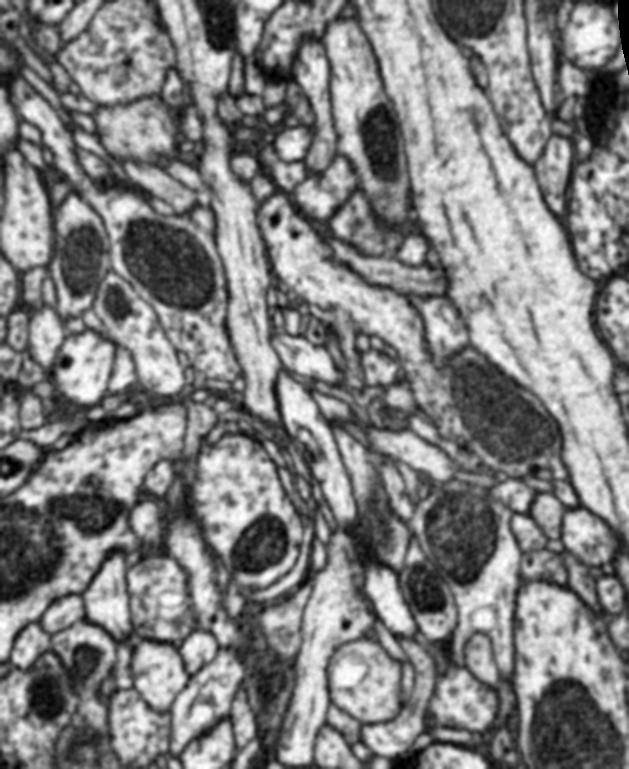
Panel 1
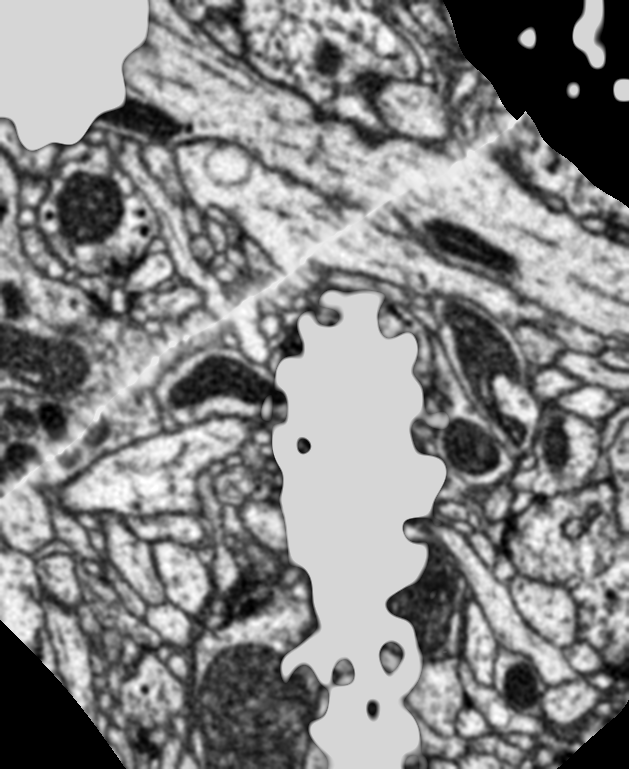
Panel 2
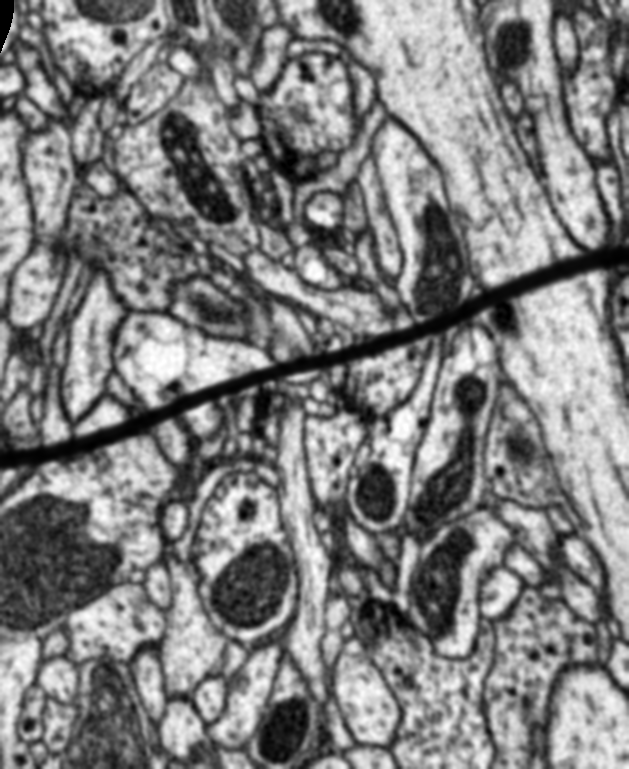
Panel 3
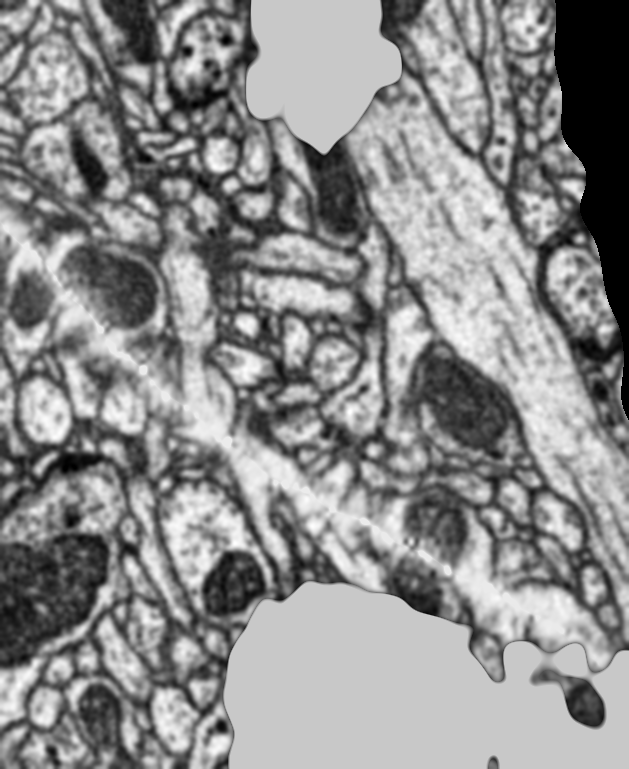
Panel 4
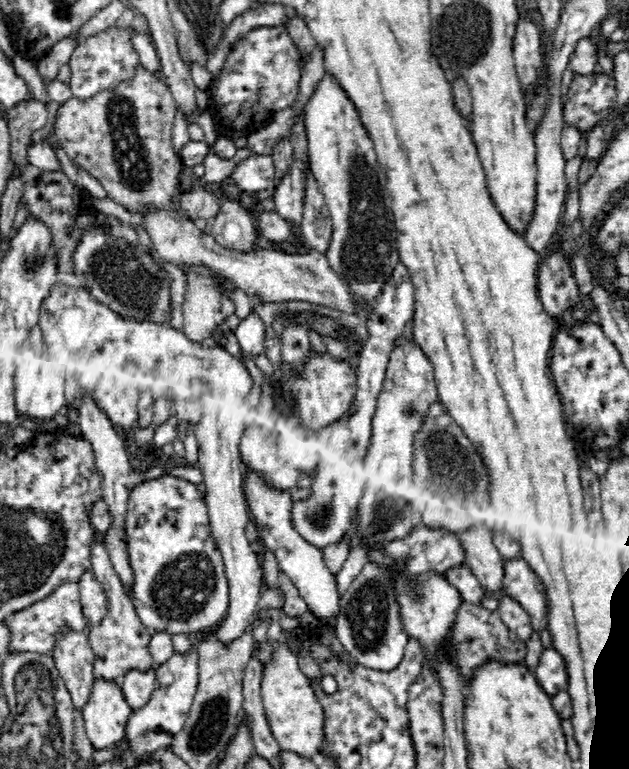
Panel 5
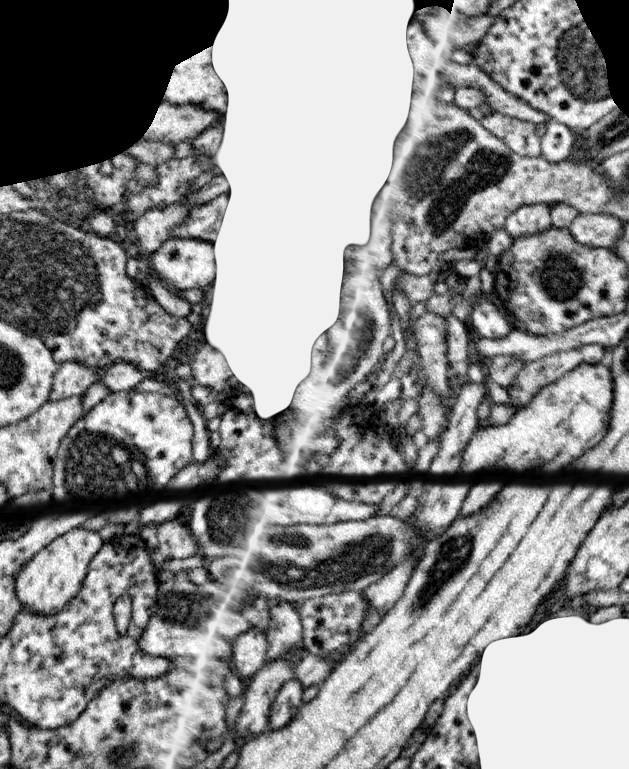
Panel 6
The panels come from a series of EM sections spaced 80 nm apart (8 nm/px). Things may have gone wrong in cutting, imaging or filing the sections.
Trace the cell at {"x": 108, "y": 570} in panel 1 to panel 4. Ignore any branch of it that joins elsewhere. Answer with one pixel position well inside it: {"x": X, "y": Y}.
{"x": 125, "y": 665}

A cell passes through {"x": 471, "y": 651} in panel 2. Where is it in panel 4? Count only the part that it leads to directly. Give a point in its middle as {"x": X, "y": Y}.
{"x": 222, "y": 733}

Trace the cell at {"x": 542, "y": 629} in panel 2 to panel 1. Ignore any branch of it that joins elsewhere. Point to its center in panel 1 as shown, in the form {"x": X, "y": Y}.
{"x": 365, "y": 680}

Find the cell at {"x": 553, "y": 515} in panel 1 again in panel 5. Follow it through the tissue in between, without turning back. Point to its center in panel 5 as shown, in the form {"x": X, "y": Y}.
{"x": 481, "y": 557}

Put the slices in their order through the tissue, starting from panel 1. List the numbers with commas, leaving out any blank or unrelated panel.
1, 4, 5, 3, 6, 2

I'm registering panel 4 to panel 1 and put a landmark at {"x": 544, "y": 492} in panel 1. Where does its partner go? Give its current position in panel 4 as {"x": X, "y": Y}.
{"x": 516, "y": 481}

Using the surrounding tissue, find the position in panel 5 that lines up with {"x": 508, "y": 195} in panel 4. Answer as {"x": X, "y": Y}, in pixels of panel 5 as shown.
{"x": 534, "y": 265}

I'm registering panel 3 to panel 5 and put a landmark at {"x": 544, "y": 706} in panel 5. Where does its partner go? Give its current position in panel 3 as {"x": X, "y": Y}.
{"x": 621, "y": 698}

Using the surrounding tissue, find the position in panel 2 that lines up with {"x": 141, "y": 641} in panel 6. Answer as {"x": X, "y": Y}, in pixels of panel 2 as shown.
{"x": 593, "y": 501}

